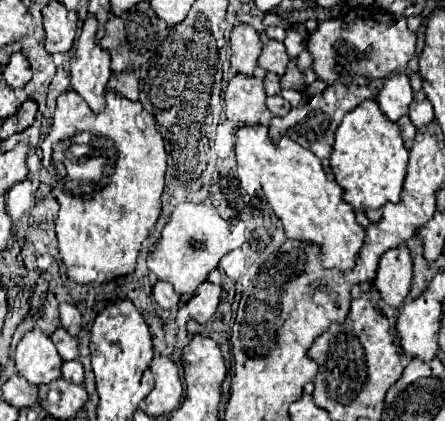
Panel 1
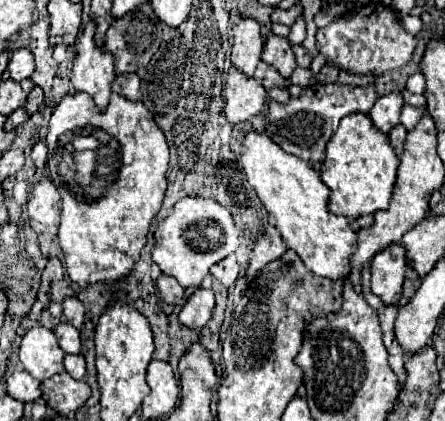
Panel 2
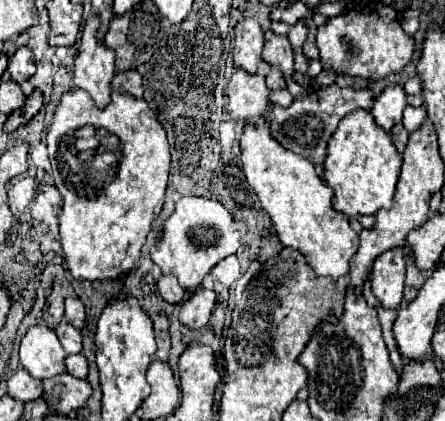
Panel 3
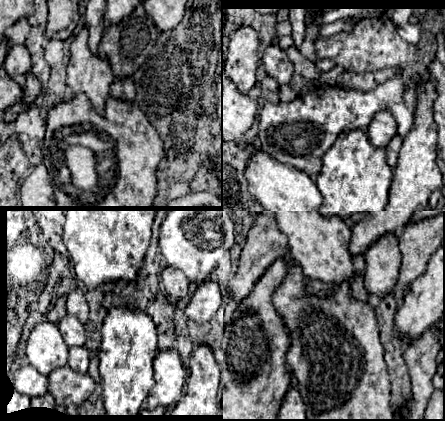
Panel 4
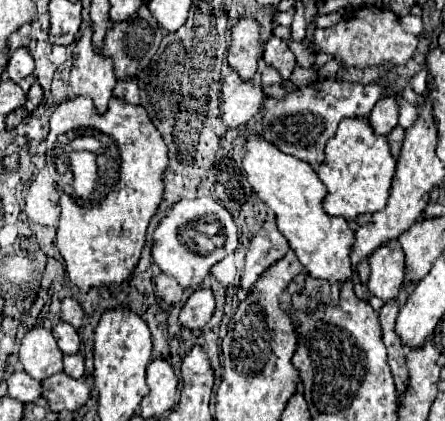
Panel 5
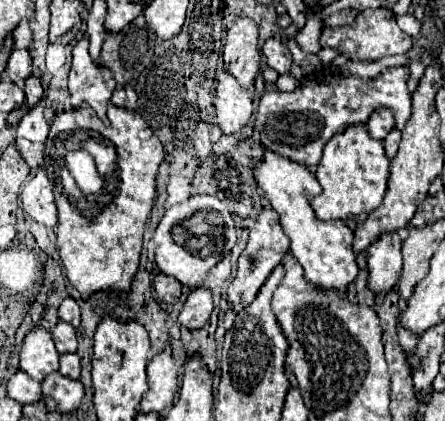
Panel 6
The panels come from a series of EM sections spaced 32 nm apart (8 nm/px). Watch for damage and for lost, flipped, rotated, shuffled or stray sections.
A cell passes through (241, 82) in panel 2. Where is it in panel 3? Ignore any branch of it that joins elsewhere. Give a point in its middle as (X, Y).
(248, 95)

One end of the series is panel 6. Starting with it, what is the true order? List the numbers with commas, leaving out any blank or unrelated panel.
6, 4, 5, 2, 3, 1

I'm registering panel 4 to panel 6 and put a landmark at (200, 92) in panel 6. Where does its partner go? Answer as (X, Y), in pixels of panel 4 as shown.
(198, 87)

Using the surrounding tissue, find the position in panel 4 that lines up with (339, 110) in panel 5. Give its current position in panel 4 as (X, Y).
(338, 119)

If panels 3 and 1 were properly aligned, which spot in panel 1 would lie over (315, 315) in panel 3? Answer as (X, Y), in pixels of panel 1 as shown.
(320, 309)

